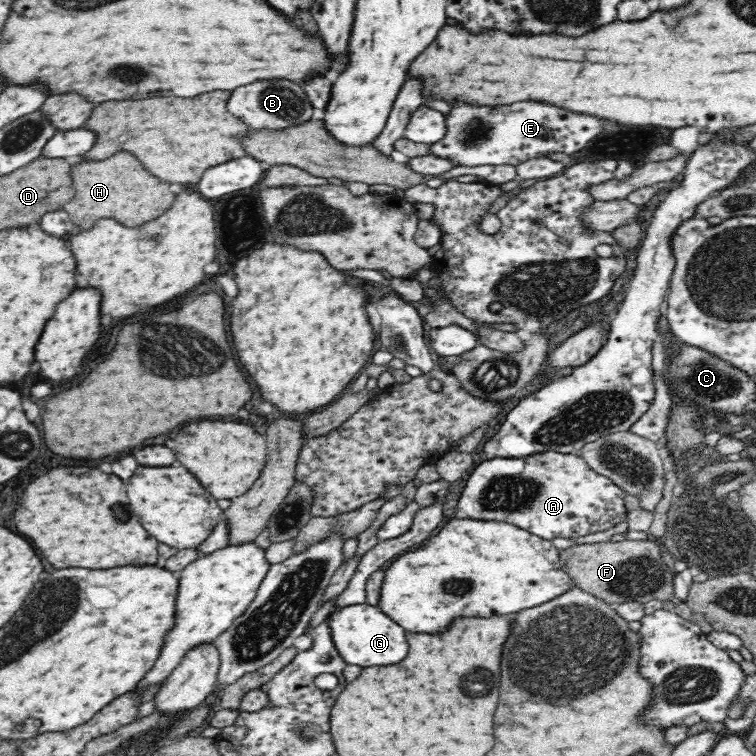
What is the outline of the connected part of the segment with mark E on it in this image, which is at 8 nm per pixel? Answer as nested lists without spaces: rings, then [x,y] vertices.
[[[516,102],[510,106],[466,106],[454,104],[446,118],[446,136],[429,145],[430,152],[462,166],[498,166],[520,164],[530,159],[546,157],[550,152],[574,154],[598,136],[604,122],[584,114],[566,112],[542,102]]]

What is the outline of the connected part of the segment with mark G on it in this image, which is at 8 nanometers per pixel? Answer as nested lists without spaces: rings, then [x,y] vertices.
[[[368,603],[342,606],[330,614],[328,619],[330,636],[338,653],[346,664],[356,666],[388,666],[406,658],[406,630],[390,620],[384,611]]]

